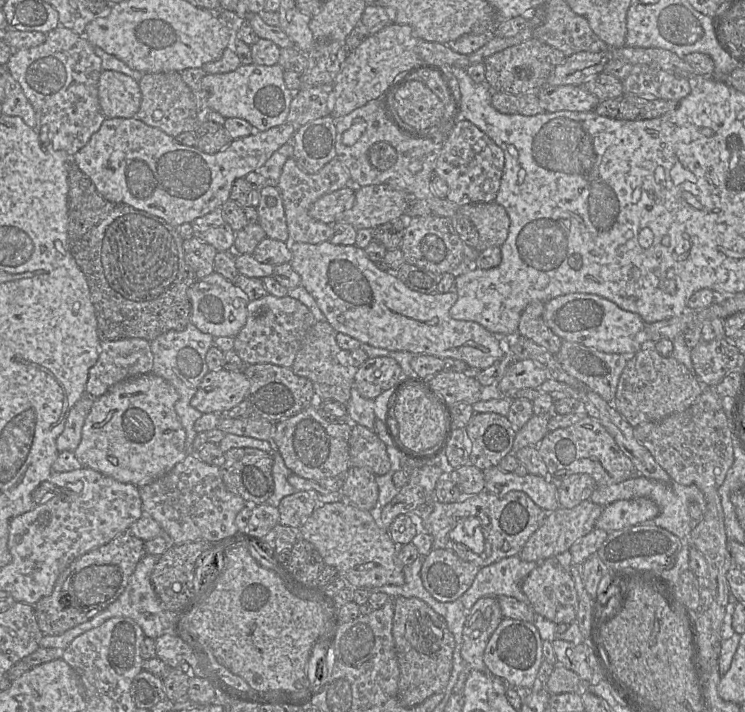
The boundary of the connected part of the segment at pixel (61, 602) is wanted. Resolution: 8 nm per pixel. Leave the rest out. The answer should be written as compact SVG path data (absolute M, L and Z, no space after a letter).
M125 531L108 543L76 558L59 575L52 593L34 604L42 633L60 635L102 612L124 591L137 563L144 555L145 541Z

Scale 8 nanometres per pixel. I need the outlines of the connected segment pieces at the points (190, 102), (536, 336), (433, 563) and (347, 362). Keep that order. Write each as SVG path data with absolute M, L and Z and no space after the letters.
M179 72L144 74L139 86L141 105L136 118L149 126L161 129L175 138L181 133L194 131L199 126L200 121L194 91L184 82Z
M537 301L530 303L524 309L519 320L518 332L551 354L557 355L563 340L546 325L543 319L545 304Z
M432 549L424 557L421 578L425 589L441 602L458 600L472 585L480 567L464 561L449 549Z
M326 320L315 321L303 338L292 365L292 371L312 382L316 401L337 400L347 404L357 367L353 365L350 351L340 348L337 344L336 334L337 332Z

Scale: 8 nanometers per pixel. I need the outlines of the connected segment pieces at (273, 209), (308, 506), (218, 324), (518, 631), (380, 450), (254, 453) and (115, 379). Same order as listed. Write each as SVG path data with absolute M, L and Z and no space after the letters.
M268 183L260 189L260 201L257 206L258 223L269 238L286 242L289 231L284 205L277 186Z
M296 491L285 496L278 506L279 524L300 529L318 505L314 492Z
M211 274L197 279L189 287L191 301L191 323L200 331L217 337L235 337L246 323L248 300L234 285L221 274Z
M503 617L484 651L484 663L489 672L513 688L531 688L535 685L542 661L542 639L537 628L531 622L512 618Z
M352 424L349 438L349 467L363 467L376 476L391 469L387 446L377 434L365 426Z
M232 448L224 453L224 463L220 467L221 476L226 488L243 498L247 504L265 503L274 492L272 476L273 457L270 453L258 448Z
M142 338L100 341L100 354L96 363L89 370L85 393L93 399L97 399L115 384L151 373L152 368L153 355L149 341Z

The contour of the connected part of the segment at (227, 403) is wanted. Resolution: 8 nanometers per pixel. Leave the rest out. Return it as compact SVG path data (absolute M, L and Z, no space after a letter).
M225 369L209 370L191 399L191 406L201 413L227 413L246 399L249 388L249 380L243 372L228 371Z

